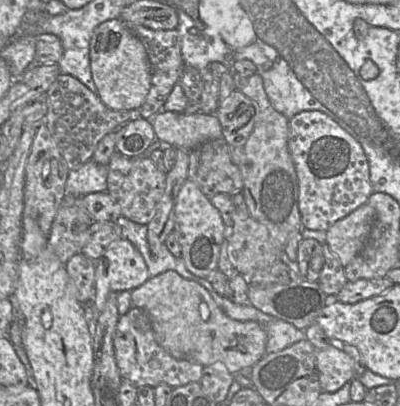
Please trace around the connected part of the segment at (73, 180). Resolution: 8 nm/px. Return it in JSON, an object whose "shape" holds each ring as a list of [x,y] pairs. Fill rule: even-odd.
{"shape":[[[93,160],[72,167],[65,185],[67,195],[83,196],[88,193],[106,192],[108,165],[101,165]]]}

